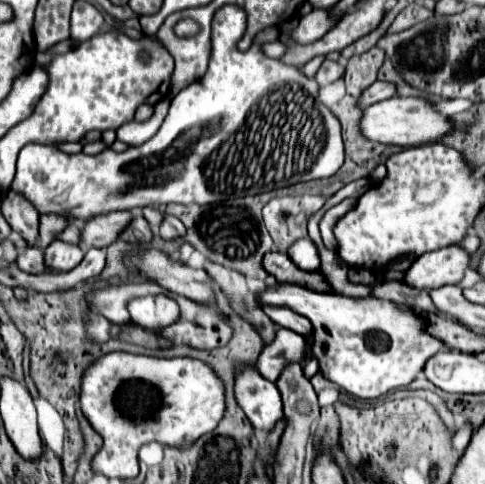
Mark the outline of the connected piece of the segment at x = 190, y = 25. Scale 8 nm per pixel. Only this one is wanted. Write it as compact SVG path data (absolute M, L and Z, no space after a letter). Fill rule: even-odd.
M185 18L185 20L177 22L175 32L177 32L177 36L195 36L199 32L199 24L191 18Z

